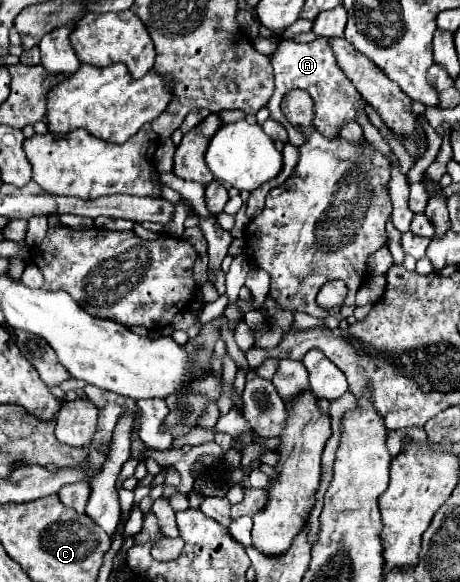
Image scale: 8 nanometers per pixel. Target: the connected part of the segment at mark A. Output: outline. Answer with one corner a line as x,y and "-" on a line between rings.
316,38
310,44
298,44
292,40
282,40
278,50
272,54
272,66
274,66
274,76
276,76
276,90
274,90
272,100
268,102
270,116
274,120
278,120
280,124
284,124
284,128
288,130
288,140
294,146
302,146
304,136
300,134
298,128
294,128
290,122
286,122
286,116
280,108
282,98
286,96
286,92
290,92
290,88
304,88
310,94
310,98
314,100
312,126
316,126
316,130
328,138
338,136
342,122
344,120
356,120
356,114
360,110
364,110
364,98
360,96
360,92
354,88
354,84
344,76
344,72
336,64
336,58
334,58
334,52
330,48
328,38

